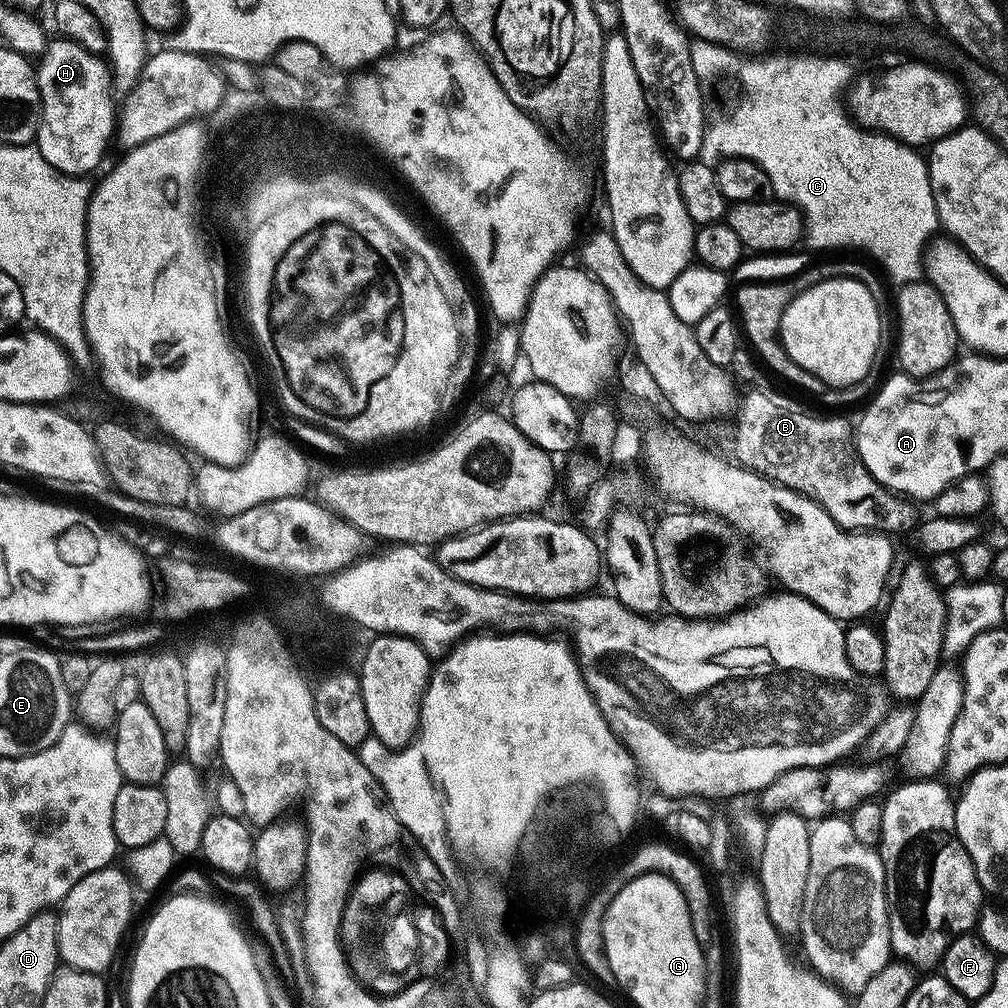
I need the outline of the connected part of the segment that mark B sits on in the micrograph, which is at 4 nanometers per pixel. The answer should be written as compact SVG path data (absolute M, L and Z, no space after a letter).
M752 390L748 394L745 400L743 397L739 401L738 411L734 416L736 433L732 436L732 448L736 451L735 463L743 464L750 471L759 472L761 476L767 476L783 488L799 492L815 504L822 505L826 514L834 518L836 525L847 531L907 534L916 527L917 505L909 497L892 492L879 484L862 462L856 449L854 424L851 419L848 421L844 416L815 416L814 413L807 412L798 401L783 396L780 390L773 390L770 394Z

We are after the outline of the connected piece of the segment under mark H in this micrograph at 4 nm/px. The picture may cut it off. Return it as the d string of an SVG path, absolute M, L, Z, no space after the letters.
M59 39L47 41L35 65L36 81L40 91L40 129L36 132L34 147L40 151L42 158L46 158L46 162L50 162L50 166L67 176L88 176L103 162L108 140L110 144L114 136L118 119L117 105L112 105L114 77L111 67L103 59L100 61L99 55L89 52L71 39Z

